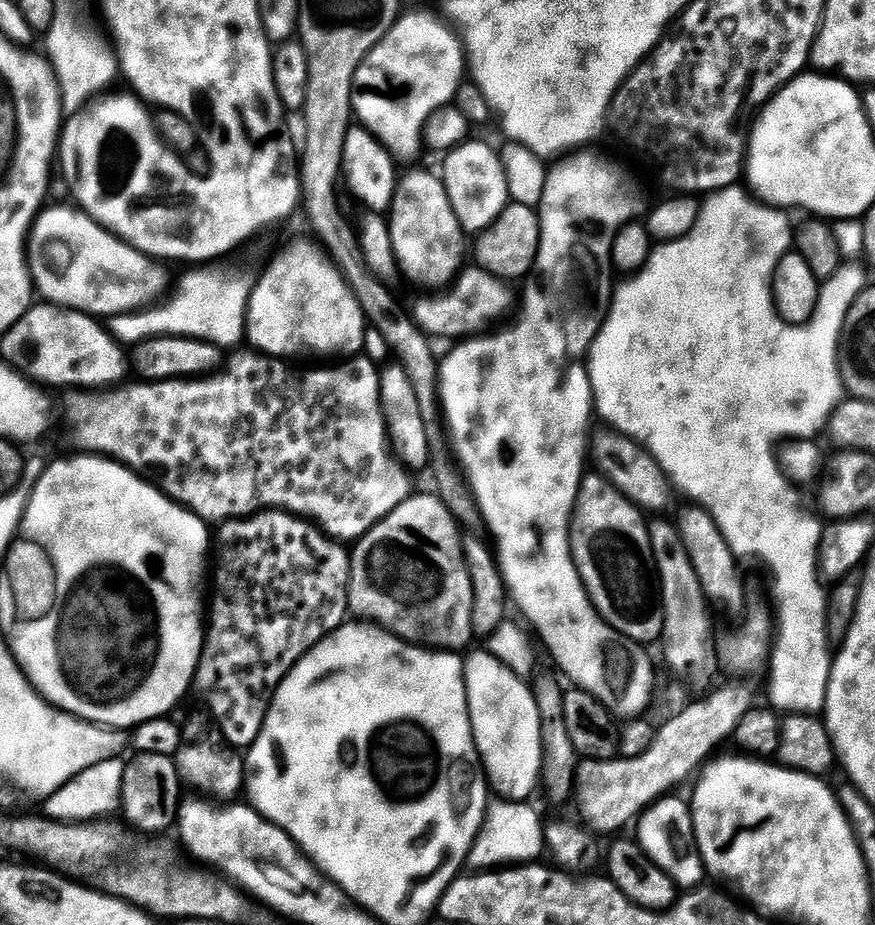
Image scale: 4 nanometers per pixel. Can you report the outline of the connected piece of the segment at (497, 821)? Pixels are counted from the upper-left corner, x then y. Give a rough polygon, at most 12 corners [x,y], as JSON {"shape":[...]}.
{"shape":[[493,799],[468,855],[472,870],[536,862],[545,821]]}

